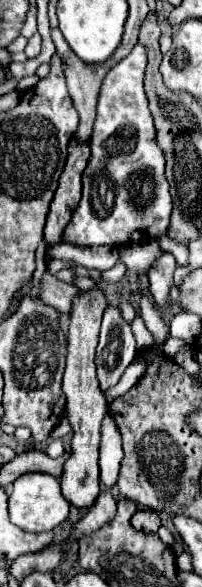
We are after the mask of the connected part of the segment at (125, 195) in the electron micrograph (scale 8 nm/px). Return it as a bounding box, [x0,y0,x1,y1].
[65,44,171,246]

